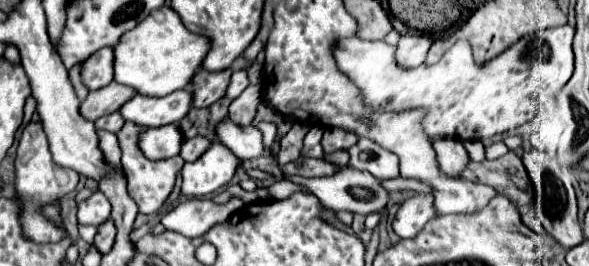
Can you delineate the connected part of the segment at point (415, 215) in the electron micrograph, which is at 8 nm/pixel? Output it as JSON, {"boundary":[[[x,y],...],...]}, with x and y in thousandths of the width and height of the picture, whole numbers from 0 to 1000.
{"boundary":[[[733,729],[699,737],[676,782],[672,820],[666,827],[666,857],[679,895],[699,895],[723,850],[727,827],[740,812],[744,805],[733,759]]]}

